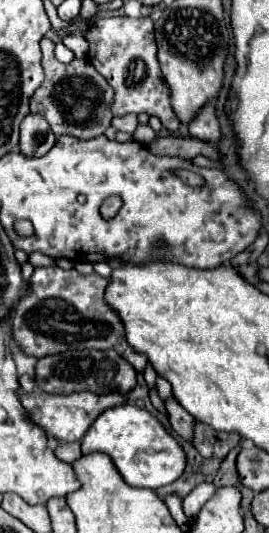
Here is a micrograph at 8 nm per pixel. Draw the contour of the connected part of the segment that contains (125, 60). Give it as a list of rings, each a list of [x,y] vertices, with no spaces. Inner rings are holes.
[[[129,16],[99,18],[91,24],[85,38],[89,42],[89,54],[87,54],[89,62],[99,70],[99,74],[109,82],[109,86],[115,92],[111,104],[113,116],[145,112],[149,116],[157,116],[169,132],[175,132],[179,128],[179,118],[171,108],[169,88],[159,72],[151,18],[129,18]]]

